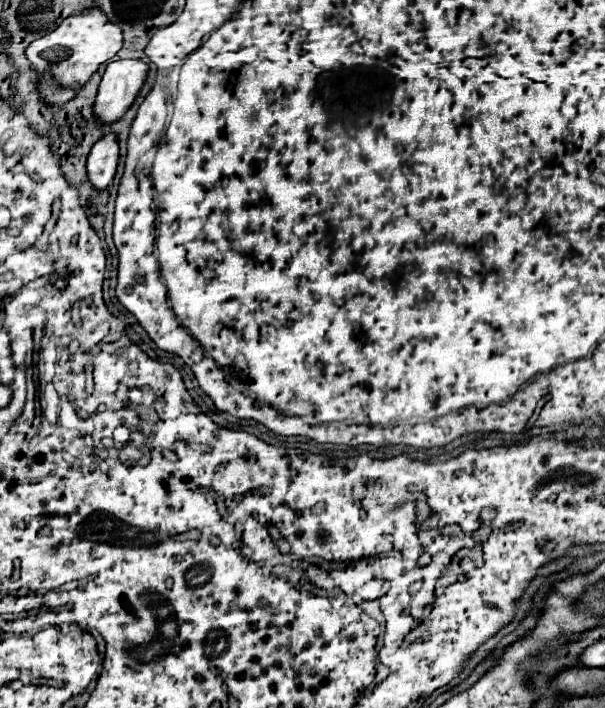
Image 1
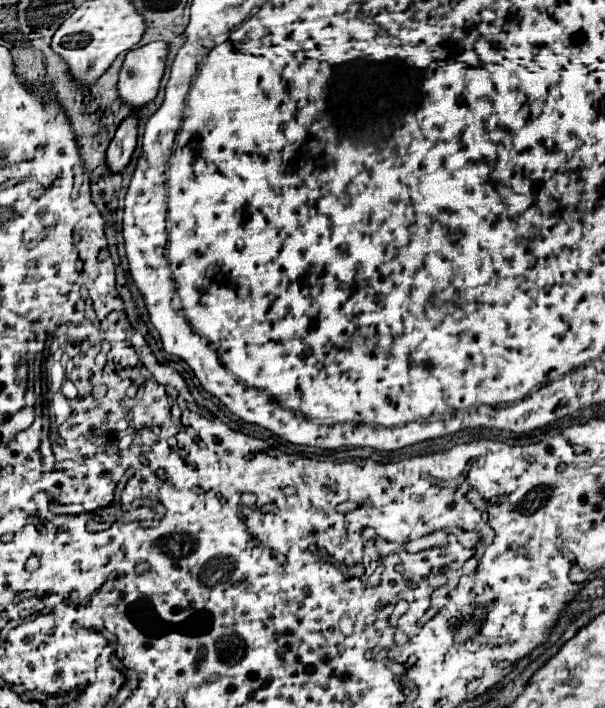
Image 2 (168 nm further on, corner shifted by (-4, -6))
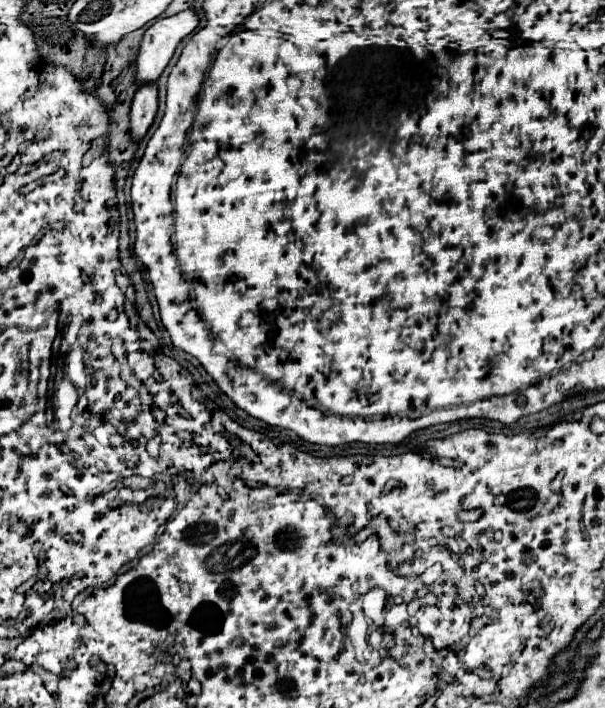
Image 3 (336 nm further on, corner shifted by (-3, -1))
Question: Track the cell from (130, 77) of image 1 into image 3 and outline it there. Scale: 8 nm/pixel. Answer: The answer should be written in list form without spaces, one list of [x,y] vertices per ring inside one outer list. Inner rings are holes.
[[[193,9],[155,21],[145,31],[139,45],[139,53],[135,59],[135,83],[155,83],[167,67],[169,59],[173,57],[179,41],[187,37],[197,27],[197,23],[199,19],[193,13]]]

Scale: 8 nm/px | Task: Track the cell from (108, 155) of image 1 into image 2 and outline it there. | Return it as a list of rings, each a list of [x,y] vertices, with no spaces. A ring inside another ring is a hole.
[[[132,112],[116,130],[114,140],[108,148],[108,168],[112,172],[120,172],[132,158],[132,152],[138,142],[138,112]]]

